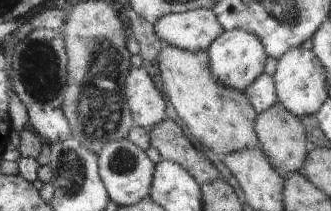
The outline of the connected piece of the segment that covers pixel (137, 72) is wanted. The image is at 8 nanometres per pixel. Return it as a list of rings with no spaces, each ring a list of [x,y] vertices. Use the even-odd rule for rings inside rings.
[[[131,66],[124,95],[131,109],[134,125],[150,129],[166,119],[164,97],[156,89],[144,67]]]

